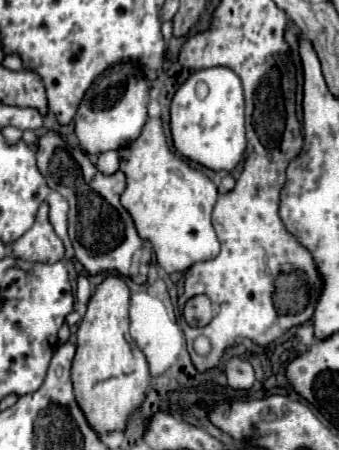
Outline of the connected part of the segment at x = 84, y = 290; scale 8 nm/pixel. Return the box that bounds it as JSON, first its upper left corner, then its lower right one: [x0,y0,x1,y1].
[76,277,92,303]

